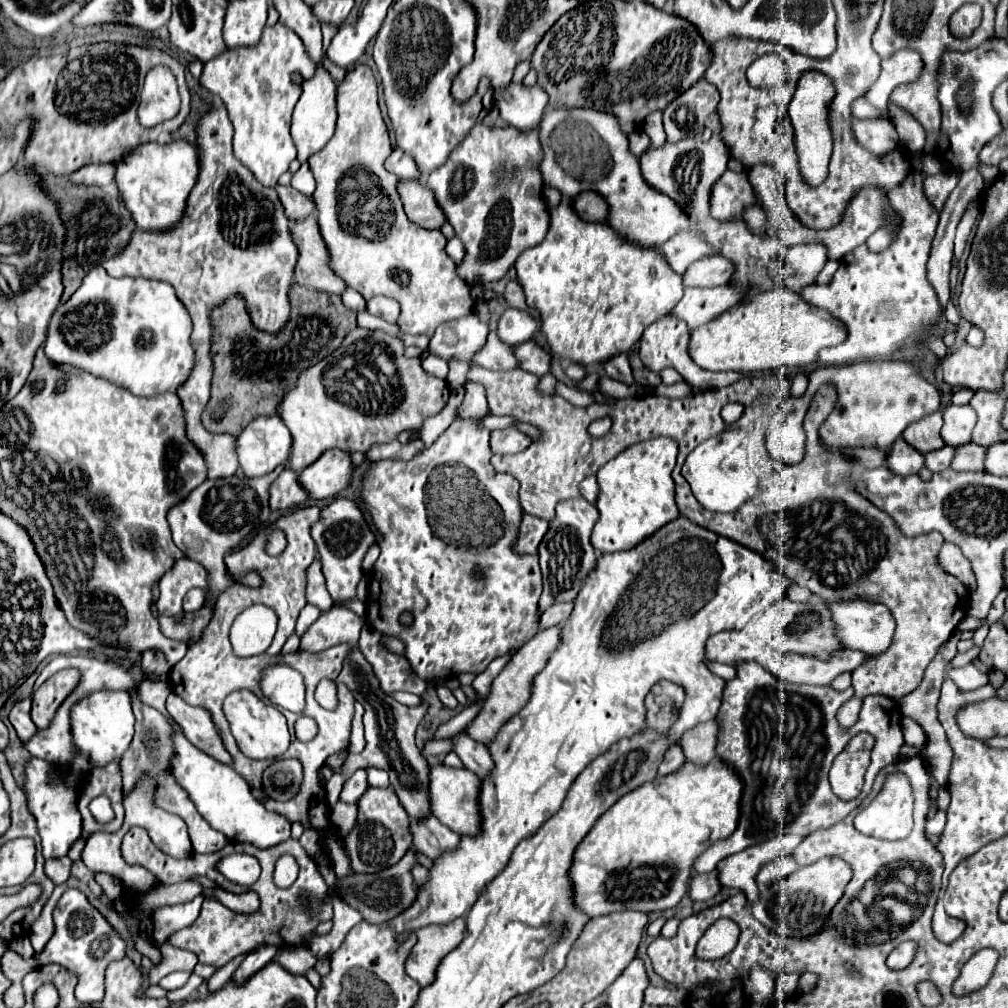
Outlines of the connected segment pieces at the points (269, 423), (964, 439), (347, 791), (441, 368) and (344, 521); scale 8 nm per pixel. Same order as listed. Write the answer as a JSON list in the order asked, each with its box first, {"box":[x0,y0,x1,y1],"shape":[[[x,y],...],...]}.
[{"box":[238,416,292,476],"shape":[[[260,416],[238,436],[238,460],[246,476],[270,474],[276,466],[288,464],[292,436],[278,416]]]},{"box":[942,406,976,446],"shape":[[[948,406],[944,410],[944,426],[942,426],[942,438],[950,446],[960,446],[970,442],[970,434],[976,426],[976,412],[972,412],[972,406]]]},{"box":[340,768,368,802],"shape":[[[360,768],[352,774],[352,778],[344,784],[342,788],[342,794],[340,794],[340,800],[342,802],[356,802],[368,788],[368,774],[366,774],[366,768]]]},{"box":[422,354,448,378],"shape":[[[432,354],[422,360],[422,368],[424,368],[428,374],[440,376],[440,378],[446,378],[446,374],[448,374],[448,364],[446,364],[442,358],[432,356]]]},{"box":[312,498,376,604],"shape":[[[336,498],[328,508],[322,510],[322,518],[312,526],[312,538],[322,560],[322,572],[326,576],[326,588],[332,600],[336,604],[346,604],[346,600],[354,600],[356,586],[362,578],[362,560],[368,548],[376,544],[376,534],[366,522],[360,504],[350,498]]]}]

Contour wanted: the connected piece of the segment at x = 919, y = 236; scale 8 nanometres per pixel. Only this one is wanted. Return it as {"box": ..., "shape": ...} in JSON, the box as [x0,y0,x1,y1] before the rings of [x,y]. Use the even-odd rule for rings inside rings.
{"box":[800,170,956,366],"shape":[[[914,170],[908,174],[908,180],[888,194],[892,206],[904,220],[892,248],[874,254],[866,248],[866,244],[862,244],[844,256],[830,286],[802,288],[800,296],[806,302],[828,310],[848,328],[848,336],[842,344],[836,348],[824,348],[820,352],[818,362],[822,366],[886,360],[896,352],[898,344],[902,344],[914,332],[926,332],[924,342],[934,334],[944,336],[946,332],[956,332],[956,326],[950,324],[940,312],[936,292],[926,278],[926,262],[938,226],[938,210],[922,194],[922,180],[924,176]]]}

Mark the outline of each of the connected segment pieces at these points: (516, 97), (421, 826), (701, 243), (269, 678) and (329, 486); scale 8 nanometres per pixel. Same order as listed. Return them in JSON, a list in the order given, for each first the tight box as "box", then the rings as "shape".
[{"box":[494,82,548,130],"shape":[[[510,82],[508,86],[494,92],[494,100],[500,110],[500,116],[508,124],[520,130],[532,130],[538,128],[544,116],[548,94],[540,86],[524,86]]]},{"box":[410,816,460,860],"shape":[[[436,816],[412,820],[410,830],[414,836],[414,846],[432,860],[438,860],[444,852],[456,850],[460,844],[460,836],[450,828],[446,828]]]},{"box":[660,230,714,274],"shape":[[[696,230],[694,232],[680,232],[680,234],[672,236],[672,240],[664,242],[660,246],[660,250],[666,256],[668,264],[672,266],[672,270],[678,274],[684,274],[688,264],[714,254],[714,248]]]},{"box":[262,664,306,714],"shape":[[[276,664],[268,670],[264,670],[262,692],[272,704],[276,704],[284,710],[296,712],[296,714],[302,714],[302,710],[306,706],[302,676],[288,666]]]},{"box":[300,448,352,498],"shape":[[[334,448],[330,452],[324,452],[300,474],[300,484],[314,498],[332,498],[350,486],[352,472],[352,456],[344,450]]]}]

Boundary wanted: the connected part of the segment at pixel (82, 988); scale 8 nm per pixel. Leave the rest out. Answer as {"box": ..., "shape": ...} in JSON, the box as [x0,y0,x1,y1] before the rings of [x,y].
{"box":[36,888,126,1002],"shape":[[[70,888],[60,898],[54,910],[56,932],[46,944],[44,952],[36,954],[38,964],[58,962],[80,976],[76,986],[76,998],[80,1002],[96,1002],[104,998],[104,970],[112,960],[126,956],[126,940],[108,924],[108,920],[88,902],[86,894],[78,888]]]}

